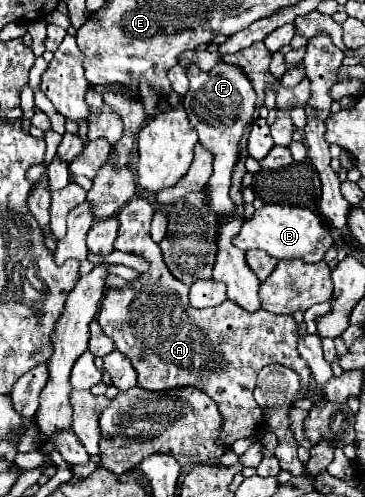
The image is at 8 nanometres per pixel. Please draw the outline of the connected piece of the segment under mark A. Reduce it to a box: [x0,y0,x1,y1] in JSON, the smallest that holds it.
[98,196,310,446]

